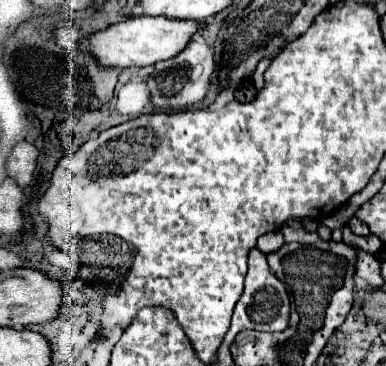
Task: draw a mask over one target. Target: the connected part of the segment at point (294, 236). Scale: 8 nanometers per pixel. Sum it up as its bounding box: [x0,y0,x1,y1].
[281,219,319,245]

